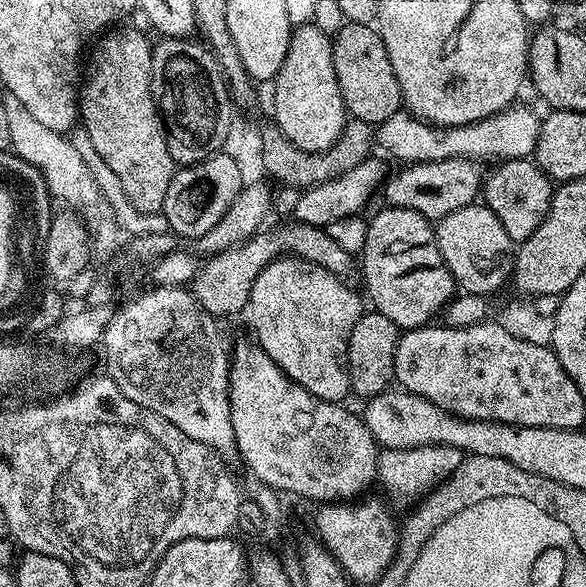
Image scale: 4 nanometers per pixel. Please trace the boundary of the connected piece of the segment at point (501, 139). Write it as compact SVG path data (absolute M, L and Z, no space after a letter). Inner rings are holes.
M513 104L489 118L471 122L465 126L435 126L423 118L416 117L411 110L402 108L390 116L390 120L379 123L374 130L374 142L400 164L413 162L437 162L451 158L485 160L507 160L509 158L531 159L536 152L541 119L528 106Z

